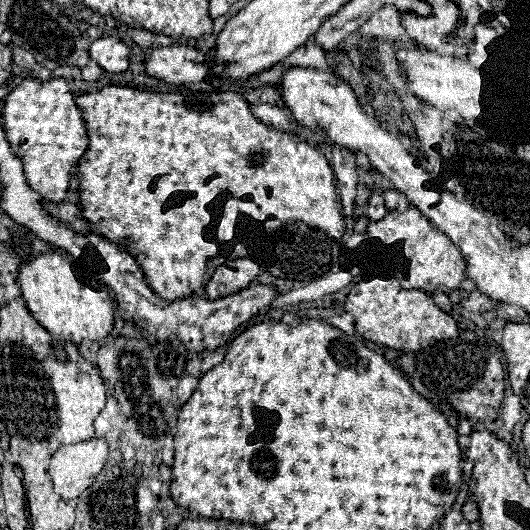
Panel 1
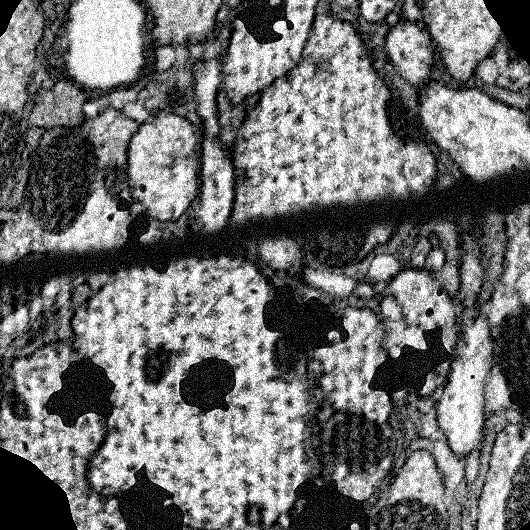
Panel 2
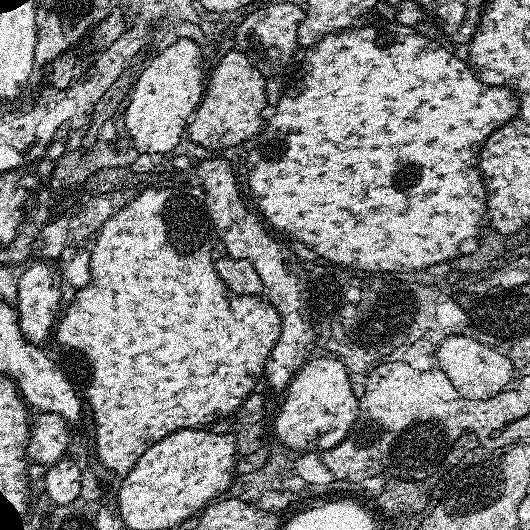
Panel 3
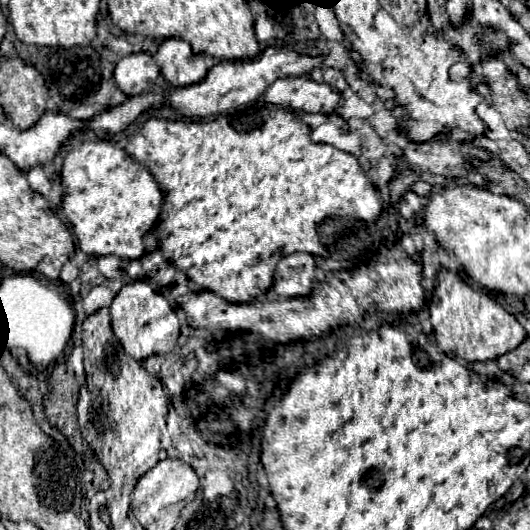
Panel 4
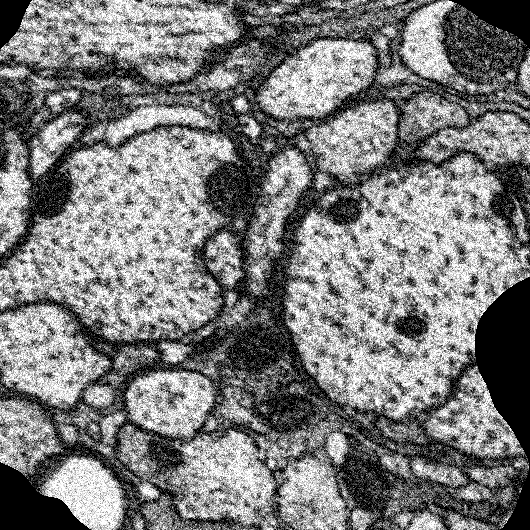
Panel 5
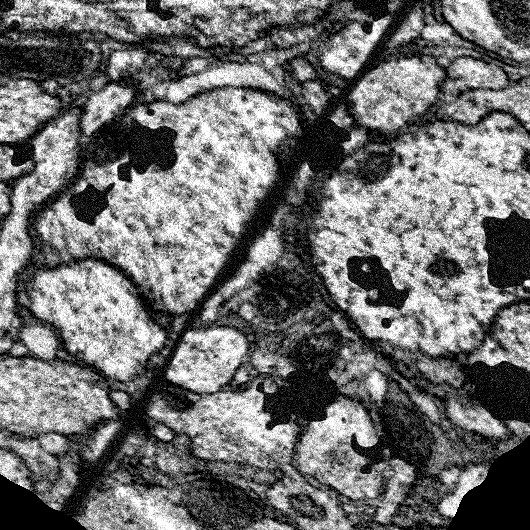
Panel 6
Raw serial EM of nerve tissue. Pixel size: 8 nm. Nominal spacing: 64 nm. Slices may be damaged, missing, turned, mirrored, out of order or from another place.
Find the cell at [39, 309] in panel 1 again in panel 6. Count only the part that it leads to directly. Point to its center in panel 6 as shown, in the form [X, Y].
[208, 361]

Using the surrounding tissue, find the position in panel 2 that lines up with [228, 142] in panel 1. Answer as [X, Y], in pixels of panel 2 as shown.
[388, 179]

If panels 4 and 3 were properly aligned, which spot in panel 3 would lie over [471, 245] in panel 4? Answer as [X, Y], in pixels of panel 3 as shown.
[179, 104]

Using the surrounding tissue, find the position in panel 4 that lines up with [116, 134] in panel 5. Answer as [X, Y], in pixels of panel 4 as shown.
[322, 134]

